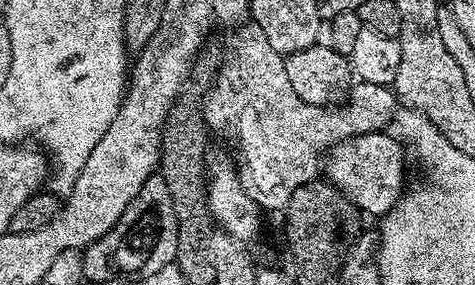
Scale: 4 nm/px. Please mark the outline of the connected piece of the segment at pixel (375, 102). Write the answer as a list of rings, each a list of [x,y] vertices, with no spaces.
[[[243,23],[237,26],[236,33],[238,54],[221,62],[216,78],[217,87],[205,94],[202,114],[211,134],[219,133],[220,136],[226,137],[229,133],[234,133],[239,153],[236,168],[247,195],[263,211],[282,211],[285,210],[288,199],[292,199],[296,187],[304,187],[304,183],[319,180],[324,169],[324,154],[327,151],[349,137],[376,133],[389,126],[396,112],[394,90],[388,85],[358,81],[351,84],[350,92],[337,107],[304,103],[304,99],[300,99],[300,95],[292,91],[285,56],[278,53],[272,43],[268,43],[264,31],[260,31],[260,27],[253,23]]]

